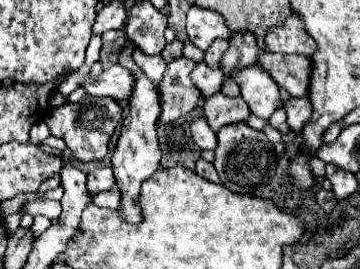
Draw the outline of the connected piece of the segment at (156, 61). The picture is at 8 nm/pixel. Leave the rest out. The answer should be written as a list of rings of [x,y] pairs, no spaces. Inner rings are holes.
[[[135,50],[133,52],[133,60],[135,64],[145,72],[145,76],[153,82],[153,84],[159,84],[165,70],[167,70],[167,64],[163,60],[163,56],[147,56],[147,54],[141,54],[141,50]]]

